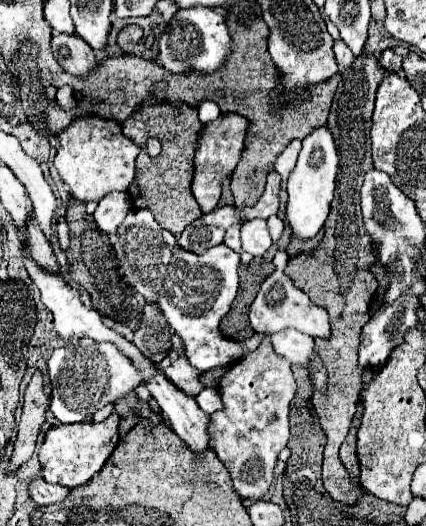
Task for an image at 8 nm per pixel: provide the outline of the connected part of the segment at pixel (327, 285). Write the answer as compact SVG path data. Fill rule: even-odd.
M367 51L355 57L353 65L341 73L341 81L333 97L329 123L327 123L329 129L333 129L337 141L341 169L337 175L337 193L331 203L331 213L323 227L325 235L323 241L311 253L299 253L291 257L285 267L285 275L291 277L291 281L299 289L303 289L315 305L323 307L329 313L331 337L315 339L315 353L321 357L327 369L327 389L325 393L315 391L311 401L319 415L321 429L327 435L325 459L323 459L323 487L327 489L333 501L339 501L343 505L355 505L365 493L361 485L351 481L349 471L343 467L337 453L349 433L349 425L355 415L355 407L361 391L361 375L363 375L363 369L357 363L359 337L363 325L369 321L369 301L379 285L375 275L367 269L367 265L375 263L375 257L371 253L371 237L363 229L359 187L363 175L369 169L373 169L369 131L371 131L375 91L383 81L385 73L387 71L379 65L377 57L369 55Z

